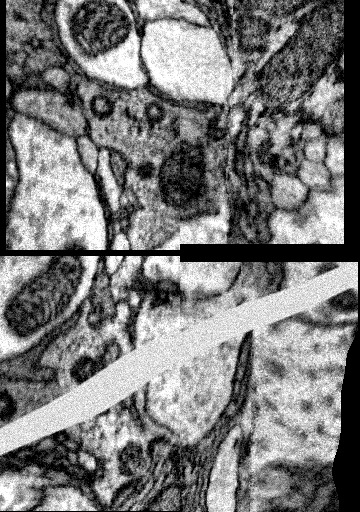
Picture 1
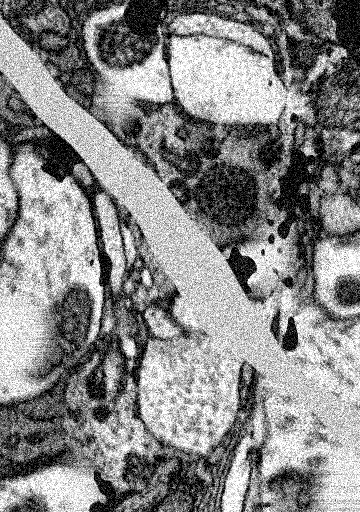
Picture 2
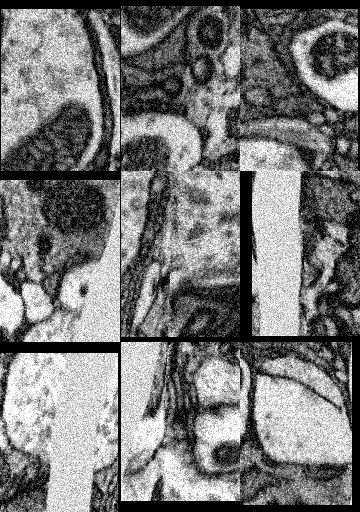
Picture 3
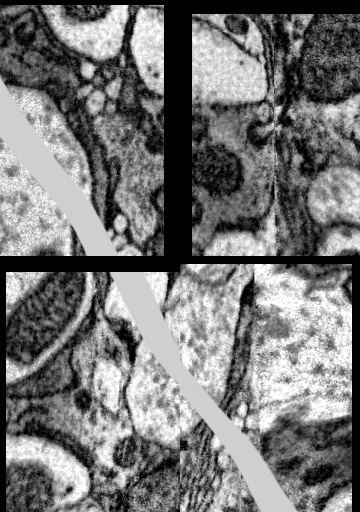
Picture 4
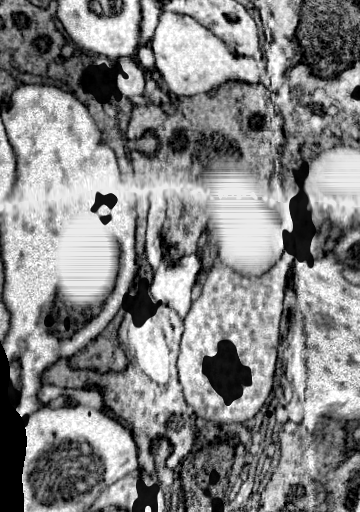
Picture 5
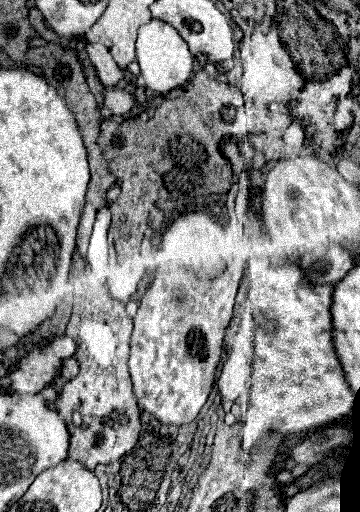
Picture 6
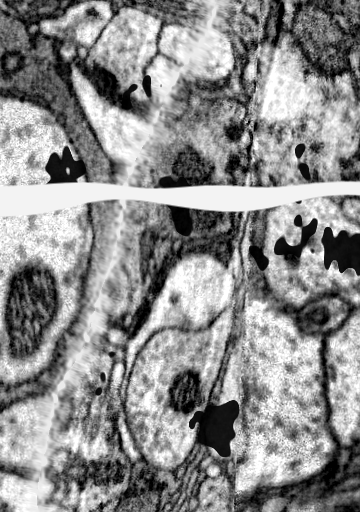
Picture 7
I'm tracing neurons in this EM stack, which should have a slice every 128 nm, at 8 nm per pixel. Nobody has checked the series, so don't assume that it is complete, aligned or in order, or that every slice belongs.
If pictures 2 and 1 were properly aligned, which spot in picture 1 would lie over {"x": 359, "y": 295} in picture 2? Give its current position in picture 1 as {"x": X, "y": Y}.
{"x": 338, "y": 302}

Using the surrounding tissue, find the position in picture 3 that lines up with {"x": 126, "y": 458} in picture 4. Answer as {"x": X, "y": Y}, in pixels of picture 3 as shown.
{"x": 238, "y": 126}

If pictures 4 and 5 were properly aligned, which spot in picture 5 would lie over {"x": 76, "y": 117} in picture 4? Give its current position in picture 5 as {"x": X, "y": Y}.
{"x": 100, "y": 122}

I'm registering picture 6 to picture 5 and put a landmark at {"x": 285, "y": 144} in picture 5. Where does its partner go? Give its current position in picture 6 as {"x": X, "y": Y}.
{"x": 254, "y": 154}

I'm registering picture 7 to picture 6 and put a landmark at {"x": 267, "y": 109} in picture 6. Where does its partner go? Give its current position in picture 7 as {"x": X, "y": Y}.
{"x": 275, "y": 127}

